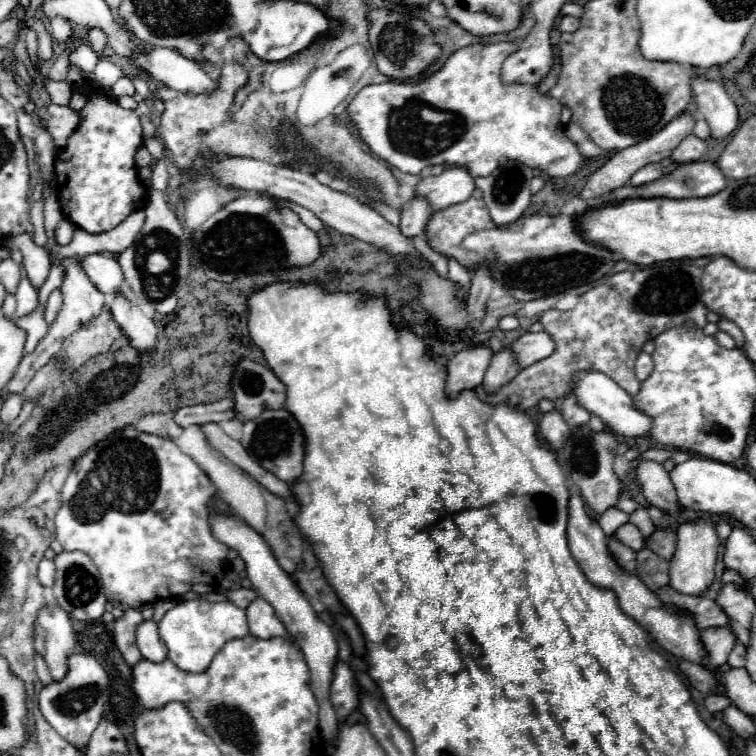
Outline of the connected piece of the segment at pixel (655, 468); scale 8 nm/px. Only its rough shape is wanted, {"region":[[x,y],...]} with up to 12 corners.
{"region":[[641,460],[637,482],[651,506],[679,510],[671,478],[659,462]]}

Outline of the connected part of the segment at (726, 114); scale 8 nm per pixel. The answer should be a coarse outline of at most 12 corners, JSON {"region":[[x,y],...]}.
{"region":[[695,76],[697,116],[713,138],[737,128],[737,106],[719,80]]}

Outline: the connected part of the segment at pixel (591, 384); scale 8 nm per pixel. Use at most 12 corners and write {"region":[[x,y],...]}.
{"region":[[579,372],[573,392],[611,432],[651,434],[651,418],[601,372]]}

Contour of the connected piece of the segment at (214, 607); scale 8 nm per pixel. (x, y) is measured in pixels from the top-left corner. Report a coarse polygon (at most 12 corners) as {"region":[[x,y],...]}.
{"region":[[177,602],[159,622],[167,658],[203,672],[247,636],[233,602]]}

